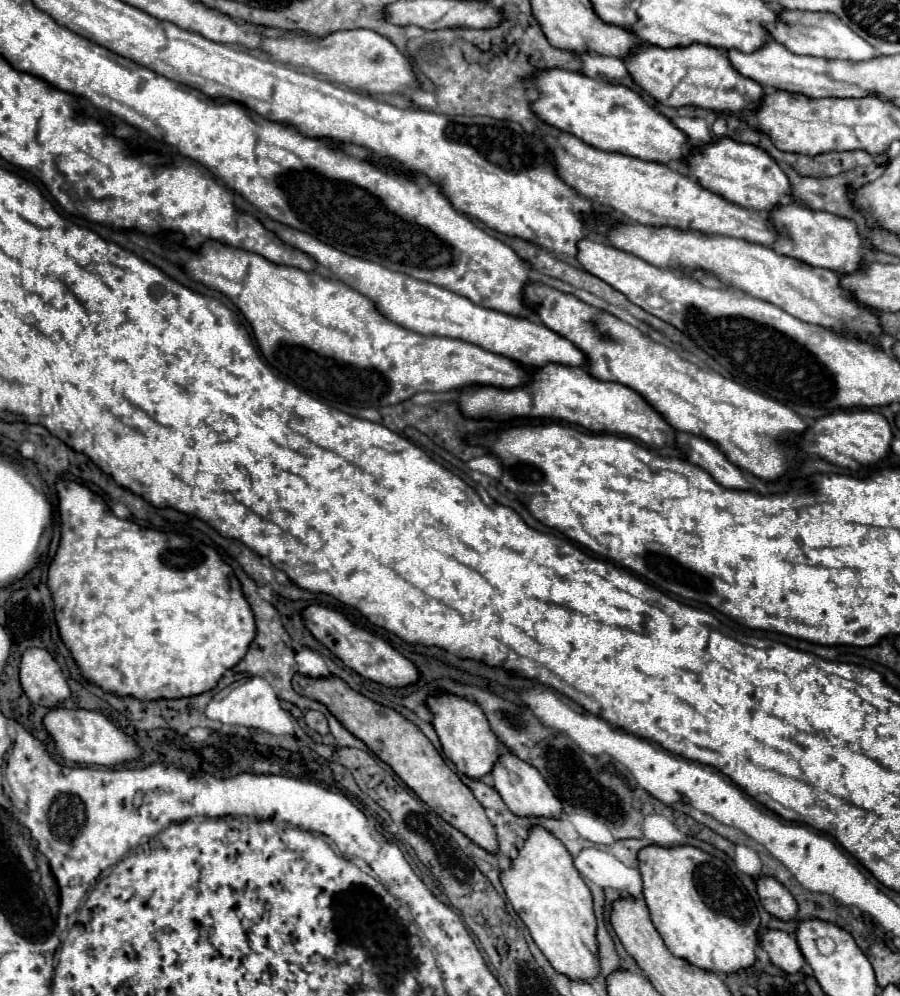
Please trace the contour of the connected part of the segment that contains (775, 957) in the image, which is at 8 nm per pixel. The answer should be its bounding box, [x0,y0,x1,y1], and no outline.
[760,928,804,974]

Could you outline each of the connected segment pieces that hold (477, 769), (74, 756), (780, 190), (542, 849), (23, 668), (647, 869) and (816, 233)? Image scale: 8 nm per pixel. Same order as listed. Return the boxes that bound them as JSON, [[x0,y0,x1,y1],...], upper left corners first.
[[426,692,500,778],[44,708,142,766],[688,138,792,212],[500,826,598,980],[20,648,70,708],[638,844,760,972],[770,204,876,274]]

